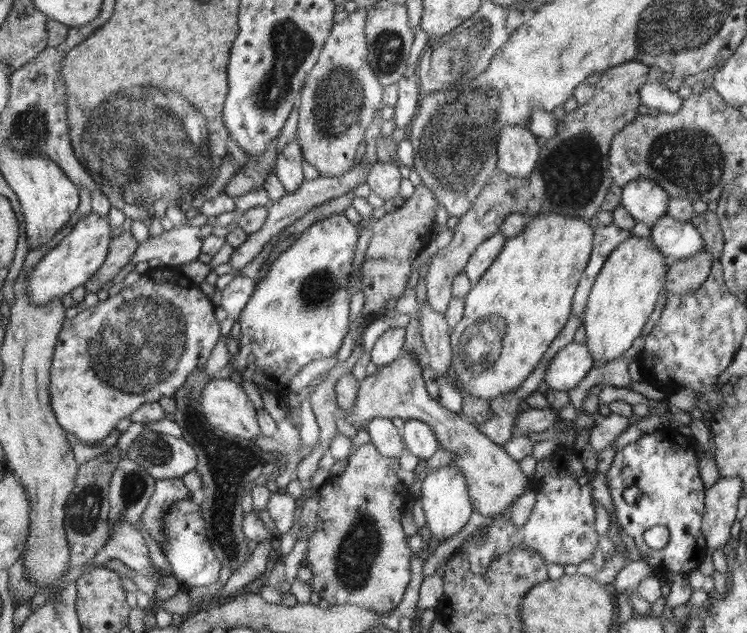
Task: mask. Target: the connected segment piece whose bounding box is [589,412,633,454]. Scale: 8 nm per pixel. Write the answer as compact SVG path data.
M610 413L608 416L598 418L591 426L589 444L599 454L602 450L612 446L623 432L627 430L633 419Z

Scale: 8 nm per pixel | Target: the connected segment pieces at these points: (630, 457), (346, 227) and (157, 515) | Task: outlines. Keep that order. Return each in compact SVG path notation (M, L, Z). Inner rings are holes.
M661 426L653 434L645 434L634 444L616 452L611 467L607 470L607 486L611 492L615 515L624 534L632 536L643 560L658 576L677 572L687 577L690 571L699 568L706 558L707 546L701 529L705 513L707 488L699 471L699 456L694 450L691 437L684 430ZM630 487L640 490L638 501L628 504L623 492ZM653 526L666 526L670 536L664 548L650 548L643 541L643 534Z
M334 213L321 221L311 224L300 236L286 249L275 258L272 264L269 266L269 271L264 277L259 279L256 283L256 287L253 290L250 299L246 306L242 310L240 317L236 320L240 323L241 331L238 337L238 353L230 356L230 364L234 366L234 375L237 379L244 379L255 384L260 395L264 392L272 392L278 398L284 399L284 396L288 394L289 383L292 378L306 365L320 360L322 358L329 359L336 356L337 352L342 346L344 338L346 338L350 328L349 316L350 316L350 294L348 285L350 284L351 268L353 267L353 256L355 248L357 247L357 240L359 239L359 232L357 229L358 224L349 221L344 213Z
M182 478L155 480L155 489L142 513L141 520L148 534L160 545L165 545L163 518L170 507L178 500L194 496L188 491Z

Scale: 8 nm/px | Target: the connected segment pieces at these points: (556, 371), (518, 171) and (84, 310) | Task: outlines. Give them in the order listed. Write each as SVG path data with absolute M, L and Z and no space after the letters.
M570 342L553 356L542 382L548 385L549 391L568 392L578 386L593 367L592 355L586 345Z
M506 125L498 139L496 166L510 176L527 179L540 149L530 128Z
M157 266L142 273L140 280L134 282L130 287L124 287L116 296L109 296L106 301L99 301L94 308L82 307L75 318L66 318L63 323L64 326L58 334L58 343L54 348L50 368L50 402L58 424L64 428L64 432L73 434L79 442L90 446L99 445L105 441L110 441L118 422L122 418L129 418L142 404L156 403L162 397L172 398L175 392L179 391L188 382L188 378L192 376L194 370L200 370L206 365L212 350L218 344L221 338L221 325L218 323L215 313L216 306L202 293L197 283L191 281L177 268Z

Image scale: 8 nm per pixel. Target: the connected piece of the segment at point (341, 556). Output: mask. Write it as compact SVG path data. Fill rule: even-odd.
M368 443L367 445L360 446L358 450L353 452L342 474L330 476L326 484L319 488L317 529L309 536L309 547L304 564L310 566L310 570L312 570L313 577L308 582L310 586L312 586L312 592L318 594L321 599L324 598L324 600L327 600L330 605L350 603L355 606L361 606L366 610L373 610L374 612L391 612L403 599L406 588L408 588L408 584L410 584L410 580L412 580L410 557L412 556L413 550L409 547L408 539L401 523L402 515L406 511L406 505L411 495L409 494L408 486L396 476L399 467L399 459L382 456L380 452L373 449L372 445Z

